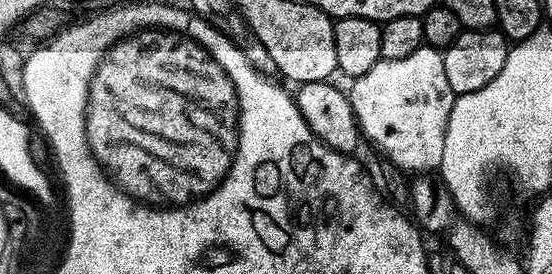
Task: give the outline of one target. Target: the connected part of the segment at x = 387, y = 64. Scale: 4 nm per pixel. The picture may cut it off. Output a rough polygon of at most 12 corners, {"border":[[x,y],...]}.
{"border":[[422,45],[350,82],[362,136],[438,170],[457,94]]}

